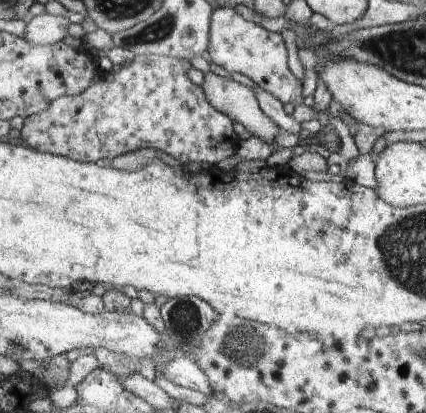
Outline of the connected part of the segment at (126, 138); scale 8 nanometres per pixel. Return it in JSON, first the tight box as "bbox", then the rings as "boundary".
{"bbox":[21,55,240,165],"boundary":[[[145,55],[136,56],[134,61],[129,66],[124,66],[118,73],[104,73],[101,74],[96,84],[91,85],[85,92],[77,96],[62,96],[57,100],[51,102],[50,107],[42,113],[27,117],[24,119],[24,127],[22,127],[21,137],[25,143],[31,148],[37,149],[41,152],[50,152],[51,154],[60,154],[76,161],[81,162],[95,162],[100,159],[113,160],[115,157],[142,149],[154,148],[155,150],[169,154],[180,161],[184,165],[191,164],[192,162],[216,165],[224,159],[230,159],[236,153],[240,140],[236,131],[234,131],[233,119],[225,113],[218,111],[205,96],[205,91],[196,83],[192,83],[192,79],[188,77],[188,71],[192,69],[192,65],[181,58],[172,56],[159,56],[159,55]]]}

